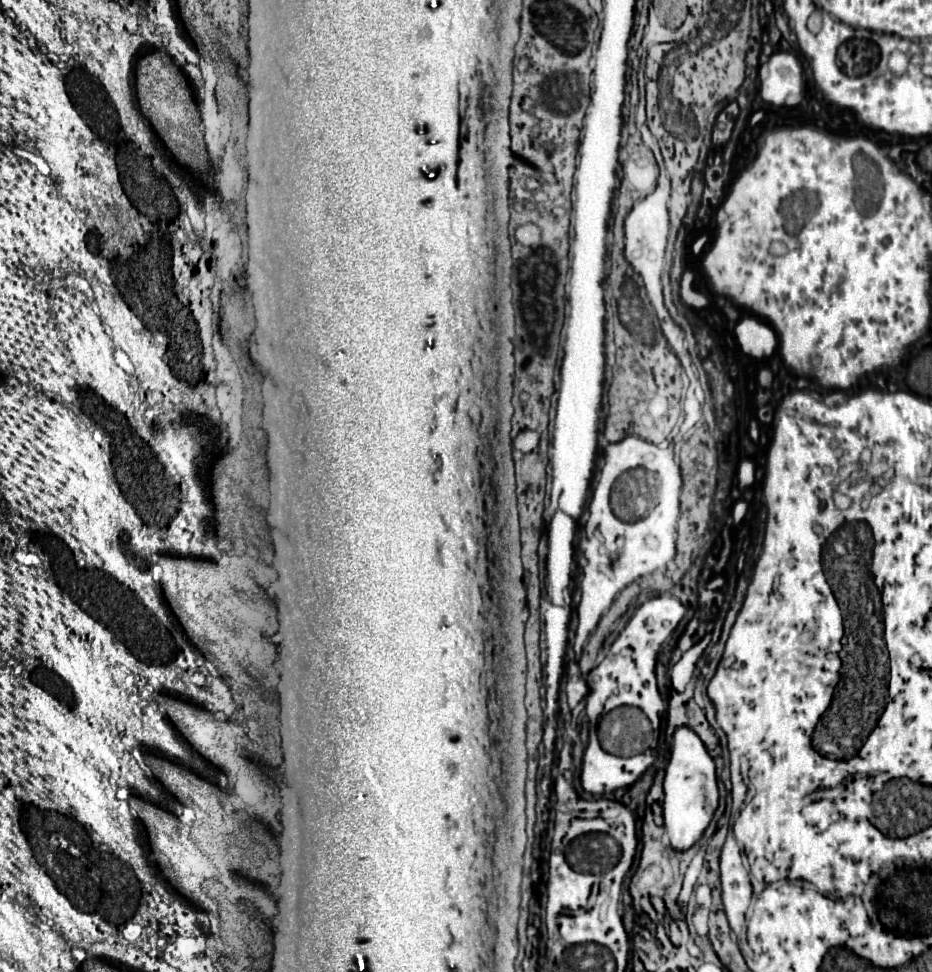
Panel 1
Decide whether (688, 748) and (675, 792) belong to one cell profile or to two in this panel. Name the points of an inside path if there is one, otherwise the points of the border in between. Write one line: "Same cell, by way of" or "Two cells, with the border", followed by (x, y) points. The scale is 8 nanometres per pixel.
Same cell, by way of (677, 770)

